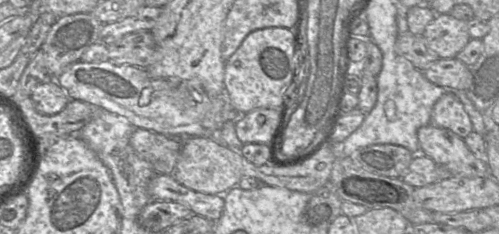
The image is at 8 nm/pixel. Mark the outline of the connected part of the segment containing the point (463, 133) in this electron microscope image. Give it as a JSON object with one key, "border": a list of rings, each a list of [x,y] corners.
{"border":[[[451,92],[443,94],[434,104],[430,123],[448,129],[462,139],[473,132],[472,122],[463,104]]]}

